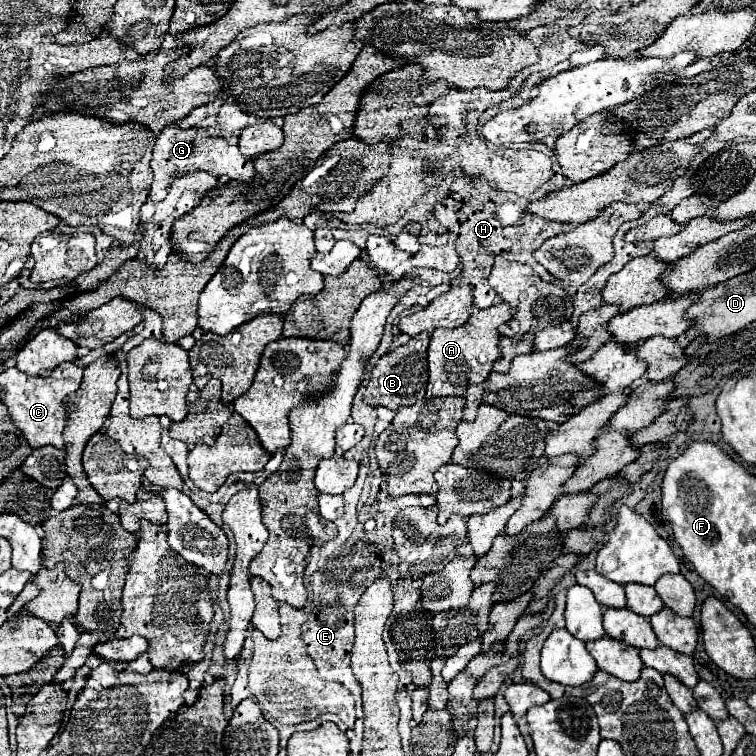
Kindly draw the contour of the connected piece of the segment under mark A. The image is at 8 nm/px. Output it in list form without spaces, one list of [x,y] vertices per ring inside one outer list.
[[[507,303],[493,305],[489,309],[477,311],[465,327],[457,329],[437,329],[431,335],[429,345],[429,385],[427,385],[427,397],[445,397],[445,395],[457,395],[463,397],[467,393],[467,387],[473,383],[483,383],[493,363],[501,359],[501,347],[499,347],[499,325],[507,323],[511,319],[511,307]]]

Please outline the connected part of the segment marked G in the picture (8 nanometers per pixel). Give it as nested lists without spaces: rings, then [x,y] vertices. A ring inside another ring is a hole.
[[[179,123],[167,125],[155,141],[155,149],[151,155],[151,169],[153,169],[153,183],[149,197],[153,201],[161,201],[167,197],[169,187],[177,175],[193,173],[193,171],[207,171],[209,175],[217,177],[219,185],[225,185],[227,181],[249,181],[253,179],[253,161],[245,159],[239,151],[239,147],[231,147],[223,137],[211,137],[205,129],[181,129]]]

